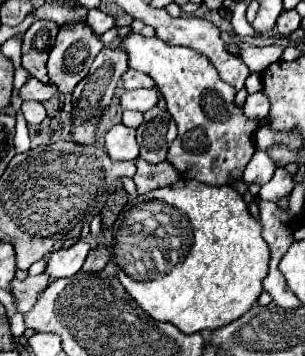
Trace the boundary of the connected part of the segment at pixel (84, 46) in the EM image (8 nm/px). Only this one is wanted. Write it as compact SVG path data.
M79 22L79 24L63 24L61 30L59 30L59 34L57 34L57 42L55 42L55 46L51 48L51 52L49 52L49 60L47 60L49 80L59 86L59 92L61 92L61 94L73 92L75 84L81 82L81 80L87 76L89 66L91 66L91 62L95 60L97 52L104 47L114 50L118 44L119 36L107 45L101 44L99 38L95 36L93 28L87 26L87 24L83 24L83 22Z

